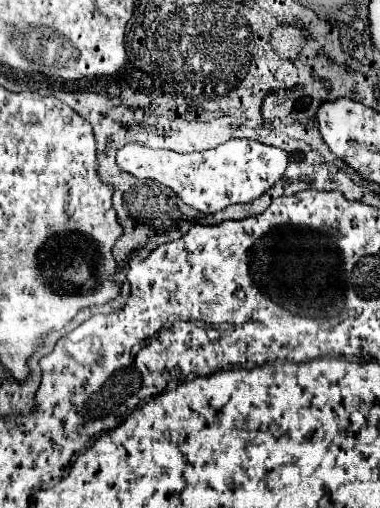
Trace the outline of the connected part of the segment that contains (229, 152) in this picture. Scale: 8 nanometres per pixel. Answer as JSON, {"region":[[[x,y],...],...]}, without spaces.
{"region":[[[229,139],[217,149],[201,153],[175,153],[147,149],[143,145],[125,145],[117,151],[117,165],[139,179],[155,179],[171,187],[189,207],[201,213],[215,213],[233,203],[249,203],[263,195],[283,177],[287,153],[249,139]]]}

